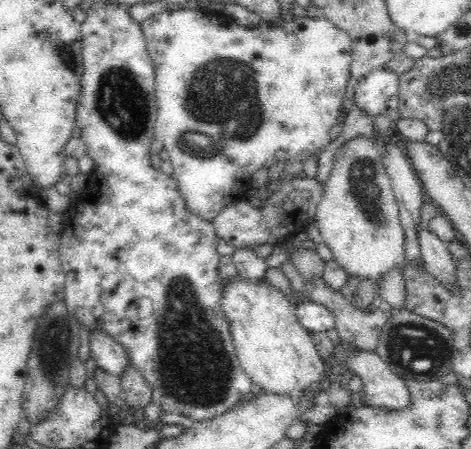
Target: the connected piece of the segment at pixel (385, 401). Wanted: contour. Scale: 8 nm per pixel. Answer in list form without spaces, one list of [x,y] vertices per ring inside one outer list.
[[[354,352],[348,358],[348,369],[364,383],[354,399],[360,399],[371,407],[388,410],[407,409],[411,405],[411,394],[407,380],[402,380],[388,367],[376,352]]]

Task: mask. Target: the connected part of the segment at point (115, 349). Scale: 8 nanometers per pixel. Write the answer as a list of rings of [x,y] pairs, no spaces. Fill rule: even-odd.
[[[89,331],[90,357],[103,372],[113,376],[122,375],[129,364],[126,350],[106,332]]]

